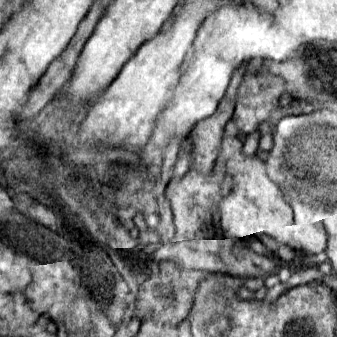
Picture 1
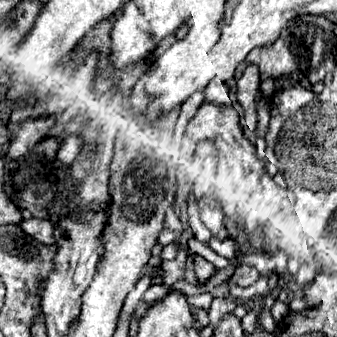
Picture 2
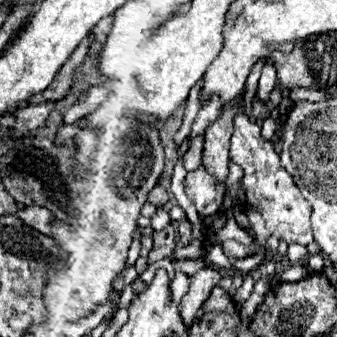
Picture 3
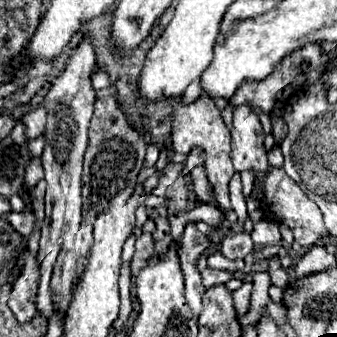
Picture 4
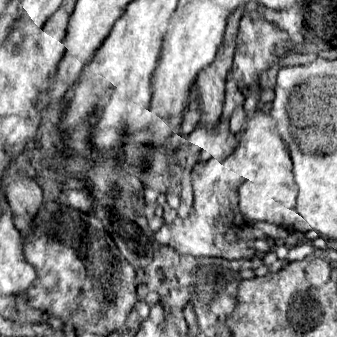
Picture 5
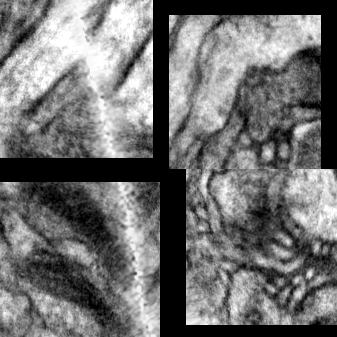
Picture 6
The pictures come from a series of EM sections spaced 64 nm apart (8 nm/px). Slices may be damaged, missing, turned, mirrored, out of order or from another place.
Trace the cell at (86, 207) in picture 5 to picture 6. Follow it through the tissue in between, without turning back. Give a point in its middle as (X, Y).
(72, 250)

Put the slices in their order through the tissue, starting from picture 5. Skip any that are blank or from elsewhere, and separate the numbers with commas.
5, 1, 6, 3, 2, 4

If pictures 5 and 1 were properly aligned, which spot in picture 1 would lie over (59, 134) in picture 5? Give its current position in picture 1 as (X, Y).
(35, 147)

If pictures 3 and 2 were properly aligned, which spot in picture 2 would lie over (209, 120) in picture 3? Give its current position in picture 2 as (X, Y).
(199, 135)

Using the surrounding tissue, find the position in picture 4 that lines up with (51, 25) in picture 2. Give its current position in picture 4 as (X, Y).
(44, 31)

